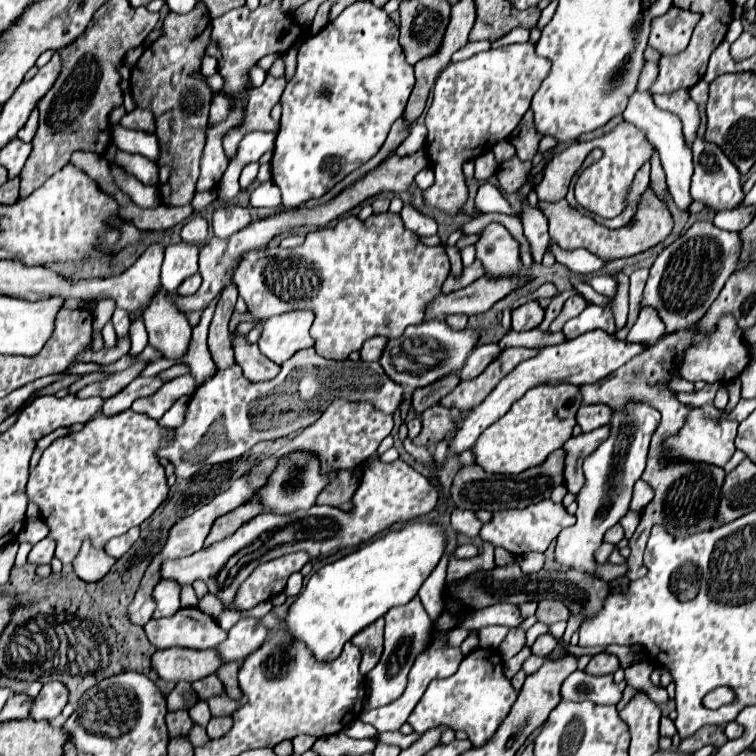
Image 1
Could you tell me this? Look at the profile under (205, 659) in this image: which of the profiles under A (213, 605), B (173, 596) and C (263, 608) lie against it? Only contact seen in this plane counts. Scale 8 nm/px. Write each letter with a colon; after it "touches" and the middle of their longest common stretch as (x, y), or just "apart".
A: apart
B: apart
C: apart

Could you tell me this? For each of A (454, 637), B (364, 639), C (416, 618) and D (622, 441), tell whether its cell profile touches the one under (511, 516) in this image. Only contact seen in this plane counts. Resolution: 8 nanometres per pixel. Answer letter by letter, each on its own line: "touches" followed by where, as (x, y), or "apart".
A: apart
B: apart
C: apart
D: touches (567, 527)

